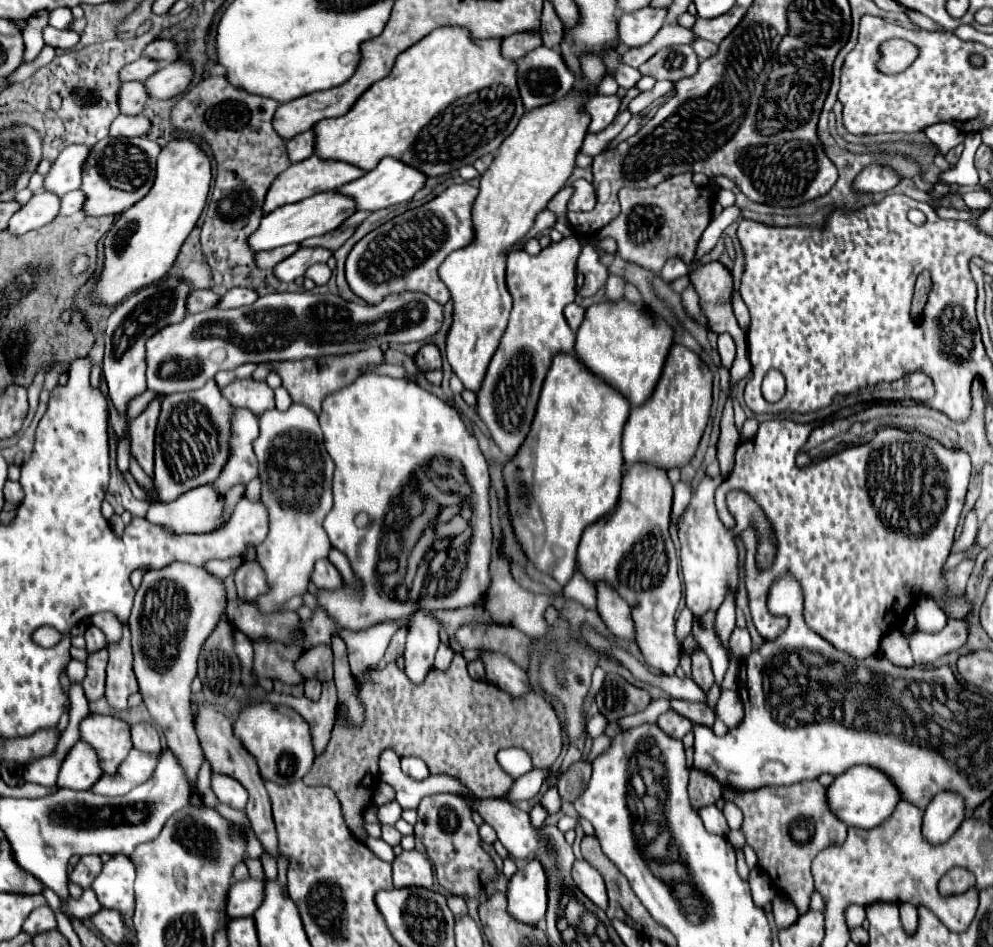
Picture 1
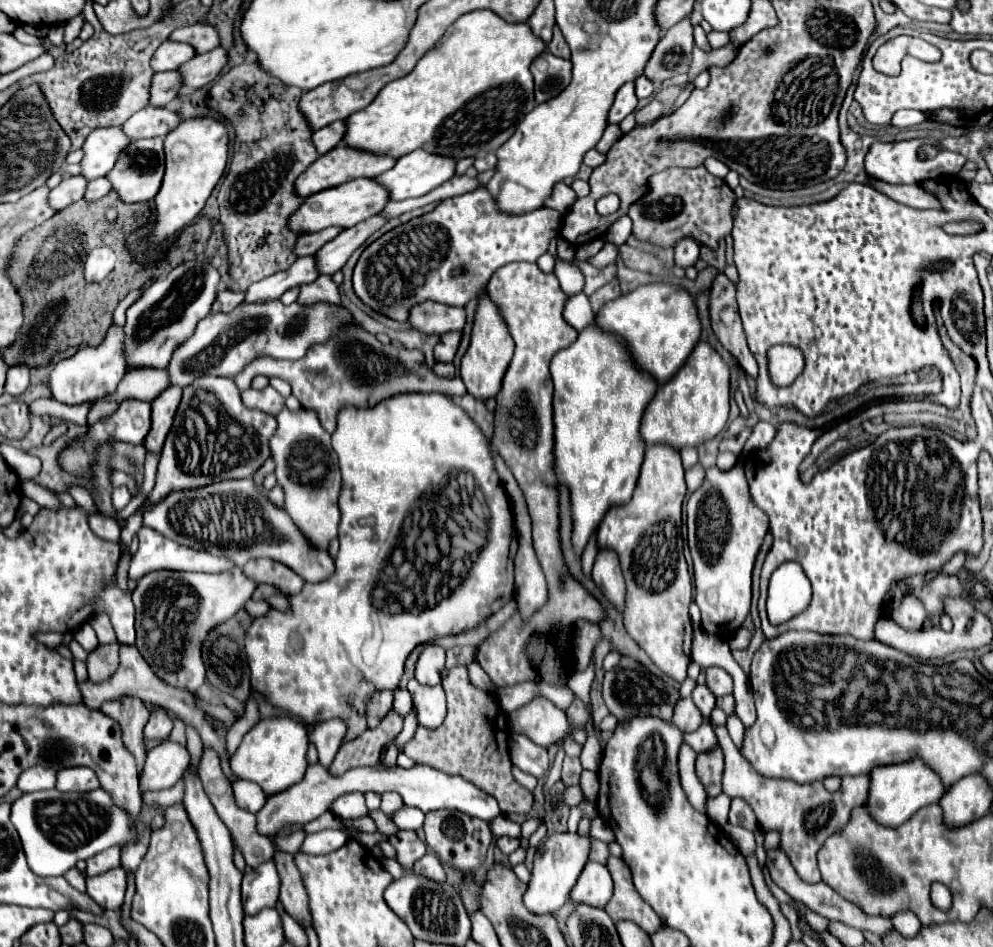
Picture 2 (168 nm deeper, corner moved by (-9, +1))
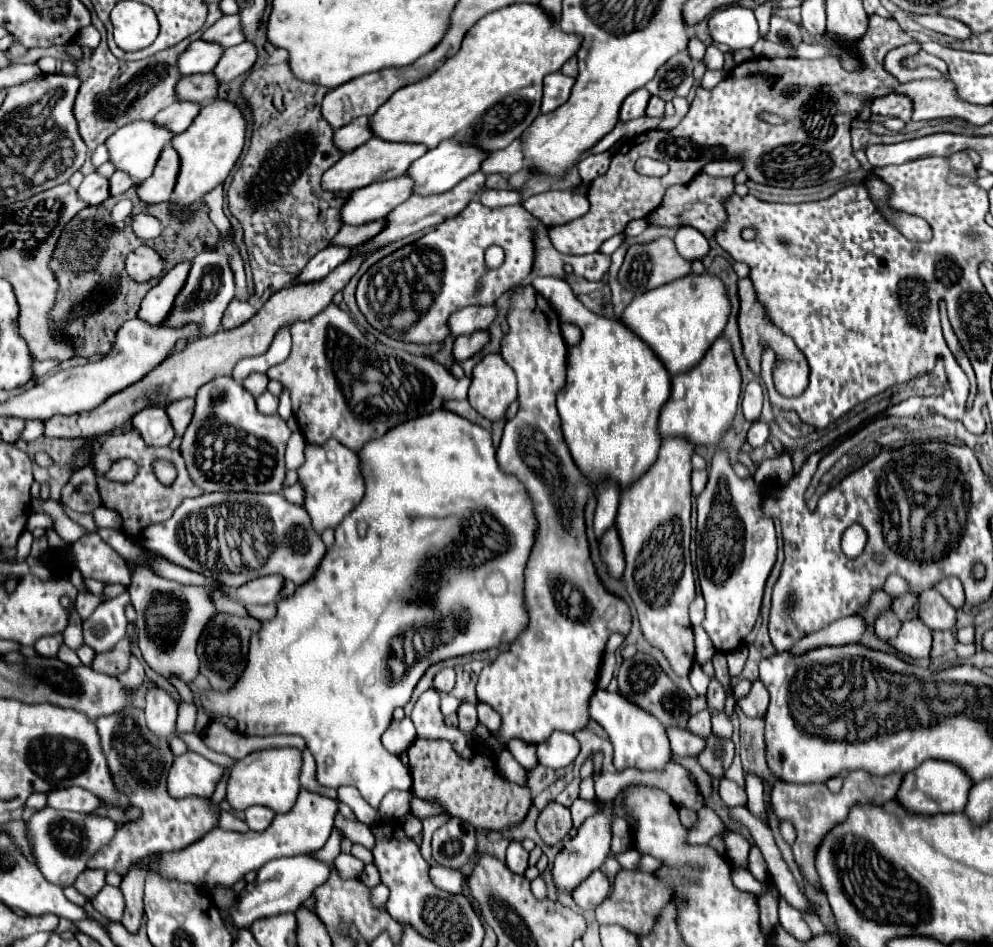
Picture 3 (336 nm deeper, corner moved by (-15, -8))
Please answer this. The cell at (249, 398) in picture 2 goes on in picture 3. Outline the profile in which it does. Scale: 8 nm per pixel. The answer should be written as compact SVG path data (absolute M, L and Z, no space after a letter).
M264 391L260 397L256 397L256 405L260 409L260 413L264 415L274 415L278 409L278 397L274 397L272 393Z

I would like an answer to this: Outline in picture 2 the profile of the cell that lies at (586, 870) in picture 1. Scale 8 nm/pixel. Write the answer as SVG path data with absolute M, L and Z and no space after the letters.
M586 862L576 886L570 892L570 898L574 902L604 908L610 896L612 896L612 878L608 868L600 862Z

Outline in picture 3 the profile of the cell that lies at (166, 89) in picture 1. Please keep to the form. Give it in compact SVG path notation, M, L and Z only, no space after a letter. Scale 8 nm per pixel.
M244 41L240 45L224 51L224 57L216 65L214 73L216 73L216 77L220 77L220 83L228 83L228 81L236 79L238 75L248 73L252 69L256 57L258 57L256 45L250 41Z

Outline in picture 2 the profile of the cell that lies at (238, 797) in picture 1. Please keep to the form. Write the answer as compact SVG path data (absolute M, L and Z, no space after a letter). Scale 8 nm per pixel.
M234 782L232 788L234 788L236 804L242 810L248 810L248 812L256 814L262 808L262 804L266 802L266 794L254 782Z

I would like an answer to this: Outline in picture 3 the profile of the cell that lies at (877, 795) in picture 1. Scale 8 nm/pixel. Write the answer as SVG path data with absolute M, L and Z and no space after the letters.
M930 759L924 761L918 769L904 775L900 793L896 799L912 813L920 815L936 815L936 813L962 813L968 803L968 791L972 789L972 779L966 775L966 771L950 761L938 761Z

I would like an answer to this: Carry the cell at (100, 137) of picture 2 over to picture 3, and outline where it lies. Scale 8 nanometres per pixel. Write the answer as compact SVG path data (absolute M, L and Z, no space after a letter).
M134 121L134 123L120 127L106 141L106 147L110 151L110 161L116 165L116 169L124 169L126 173L130 173L130 177L134 181L144 181L152 175L164 145L168 145L172 141L172 137L174 137L172 131L164 125L158 125L156 121Z

